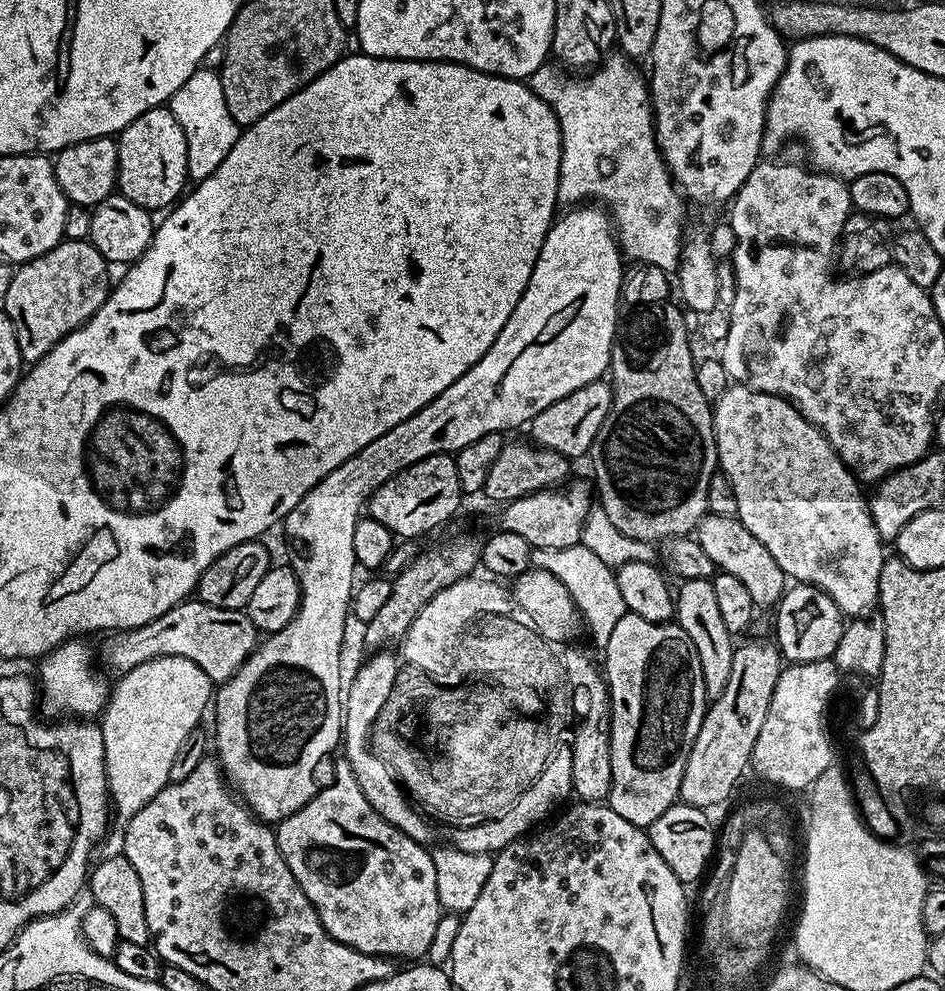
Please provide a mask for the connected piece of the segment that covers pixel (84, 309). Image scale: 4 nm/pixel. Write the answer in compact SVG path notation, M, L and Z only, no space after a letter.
M66 239L61 240L58 246L54 246L54 250L26 261L13 271L6 298L2 302L2 310L14 326L14 338L18 338L20 358L25 365L34 365L46 354L50 354L50 350L54 350L54 346L58 346L62 338L69 336L75 328L83 326L98 311L110 291L108 271L108 261L102 258L102 254L98 254L98 250L91 242Z

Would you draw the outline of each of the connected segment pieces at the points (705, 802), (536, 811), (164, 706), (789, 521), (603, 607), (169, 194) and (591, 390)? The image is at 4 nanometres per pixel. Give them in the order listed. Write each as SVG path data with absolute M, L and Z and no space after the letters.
M748 640L737 647L732 654L730 680L726 682L726 690L715 697L707 705L704 721L698 730L698 738L694 738L694 746L690 750L690 758L686 762L686 770L682 774L679 799L683 803L712 810L715 804L720 804L732 792L732 787L740 780L744 768L749 767L754 742L758 742L758 730L762 730L762 722L766 722L766 710L770 710L770 698L774 694L774 686L778 686L778 678L782 671L780 649L775 643L764 640Z
M549 763L544 772L538 774L535 782L520 795L518 802L514 802L514 806L510 806L510 810L506 810L498 818L487 820L478 826L451 829L450 843L458 850L466 850L472 854L496 854L510 842L514 842L520 836L533 831L537 826L543 825L565 803L563 800L569 799L572 791L571 763L556 763Z
M163 656L150 662L142 662L142 666L134 666L134 670L123 673L120 680L111 685L108 705L104 708L99 721L104 743L104 769L108 779L108 795L114 805L114 812L127 818L138 814L150 798L154 798L170 783L170 766L174 766L174 758L182 742L190 733L197 731L204 711L209 711L210 701L214 696L214 681L190 658Z
M733 383L720 395L720 399L715 401L712 425L716 431L716 459L719 471L726 478L730 478L730 486L734 486L734 498L738 498L736 516L742 522L742 526L746 526L746 530L750 530L750 534L754 534L754 538L758 538L758 542L762 542L762 546L766 546L766 550L770 550L774 562L778 562L778 566L782 566L785 577L802 584L812 584L815 588L821 588L823 592L830 594L830 598L834 598L834 602L840 607L840 611L844 613L845 617L863 616L869 610L875 609L880 598L880 575L886 559L886 553L884 553L886 544L881 540L878 530L874 526L874 518L866 496L860 493L862 491L861 485L852 475L852 469L842 463L836 449L824 437L824 433L815 424L811 424L783 396L766 394L737 383Z
M579 543L562 550L533 548L532 567L554 574L554 578L558 578L558 582L562 582L562 586L570 590L570 598L576 604L576 611L580 613L586 628L588 624L588 632L597 646L610 642L610 633L614 631L614 626L618 626L618 618L622 618L626 611L622 590L618 590L612 566L602 562L593 551Z
M168 106L151 108L146 110L146 114L134 118L130 126L118 133L116 145L116 186L119 195L149 210L167 209L181 199L185 191L184 183L188 184L190 180L187 172L186 136Z
M603 379L590 382L566 398L558 398L542 414L533 418L530 431L531 439L541 448L549 448L569 458L580 458L591 453L592 443L612 409L612 385Z

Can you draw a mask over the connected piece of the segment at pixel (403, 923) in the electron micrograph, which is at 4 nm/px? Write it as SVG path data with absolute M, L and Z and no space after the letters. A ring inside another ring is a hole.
M346 761L337 762L332 784L325 788L323 785L306 806L279 821L275 833L276 844L286 866L290 866L290 874L294 874L298 886L302 886L330 938L371 956L405 956L408 962L427 957L424 955L440 928L442 917L431 851L402 834L402 830L390 826L390 822L370 806L366 794L362 794L362 786L358 786L354 768Z

